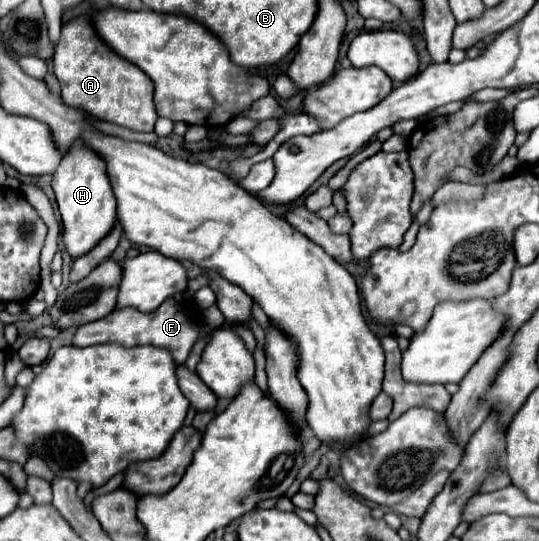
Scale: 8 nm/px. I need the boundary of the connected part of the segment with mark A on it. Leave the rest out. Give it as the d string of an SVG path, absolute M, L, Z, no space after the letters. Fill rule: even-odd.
M78 16L62 26L62 36L54 52L54 74L62 86L62 100L68 106L84 108L98 120L112 122L134 132L152 132L158 120L152 94L152 80L132 62L114 54L96 34L90 20Z

